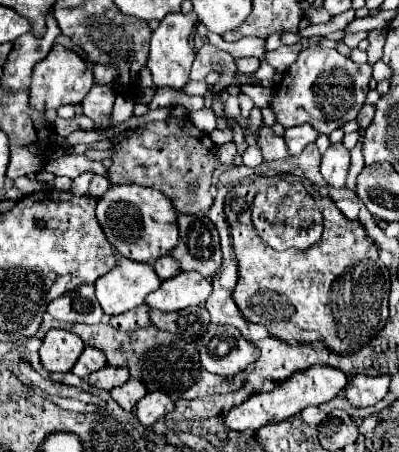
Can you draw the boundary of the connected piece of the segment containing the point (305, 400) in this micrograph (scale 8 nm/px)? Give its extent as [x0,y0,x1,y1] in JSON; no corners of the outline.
[224,366,348,432]

